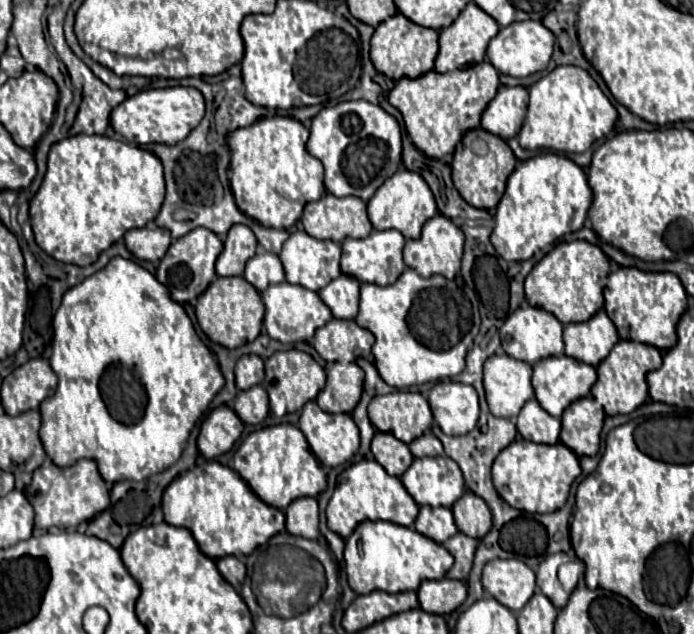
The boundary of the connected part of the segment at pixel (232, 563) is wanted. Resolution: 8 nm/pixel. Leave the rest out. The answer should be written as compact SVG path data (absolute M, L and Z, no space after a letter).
M235 556L219 558L215 564L217 564L219 574L239 592L243 580L245 580L245 564L239 558L235 558Z

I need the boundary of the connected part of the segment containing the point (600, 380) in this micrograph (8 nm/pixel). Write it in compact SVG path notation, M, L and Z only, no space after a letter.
M619 340L609 356L597 366L597 382L591 388L591 396L603 406L607 416L615 414L631 414L637 410L647 398L647 372L659 368L661 364L661 350L649 344L639 344L631 340Z

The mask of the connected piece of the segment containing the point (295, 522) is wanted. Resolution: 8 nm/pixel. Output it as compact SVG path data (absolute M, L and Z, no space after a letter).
M305 496L293 500L285 512L285 518L287 518L285 520L287 532L309 540L319 538L319 506L315 498Z

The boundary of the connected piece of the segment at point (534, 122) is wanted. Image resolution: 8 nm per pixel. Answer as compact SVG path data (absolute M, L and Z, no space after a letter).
M557 66L545 78L529 86L529 112L519 132L519 144L525 150L585 152L593 142L607 136L615 122L617 110L587 70L579 66Z

